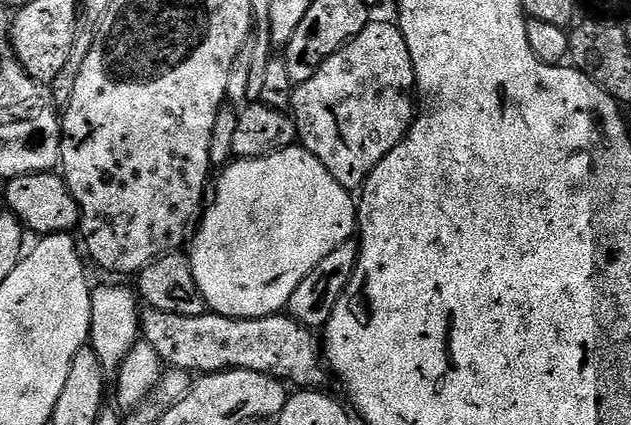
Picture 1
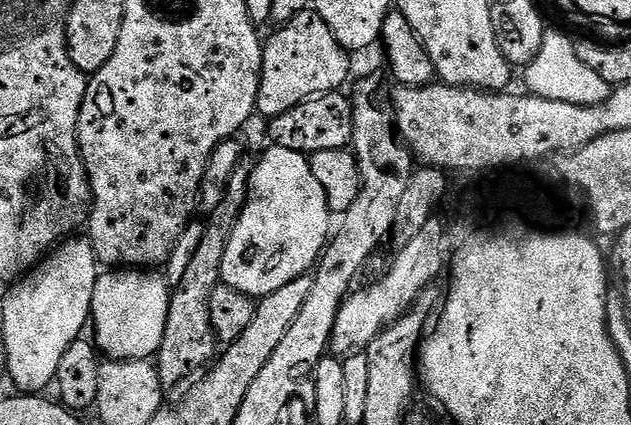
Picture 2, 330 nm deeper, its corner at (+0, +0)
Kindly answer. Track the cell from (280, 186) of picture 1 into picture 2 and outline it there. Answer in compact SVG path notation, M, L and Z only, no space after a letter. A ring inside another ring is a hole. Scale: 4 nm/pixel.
M275 146L260 156L248 178L248 201L222 258L221 281L253 298L282 290L286 282L311 273L329 239L326 190L314 178L309 157Z

